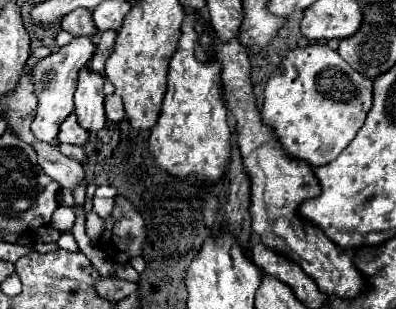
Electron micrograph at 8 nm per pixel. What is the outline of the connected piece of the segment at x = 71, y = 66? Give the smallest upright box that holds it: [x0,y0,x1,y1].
[31,37,95,143]

